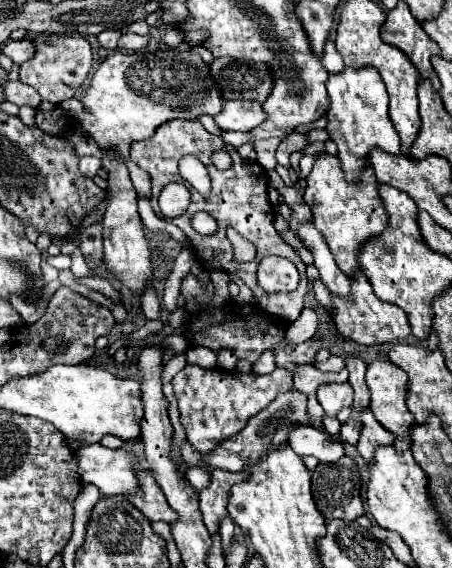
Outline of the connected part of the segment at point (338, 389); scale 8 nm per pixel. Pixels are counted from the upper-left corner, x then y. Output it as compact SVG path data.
M342 382L342 384L322 384L318 386L318 402L322 404L324 412L330 416L336 416L344 406L352 404L352 396L354 390L350 386L350 382Z

